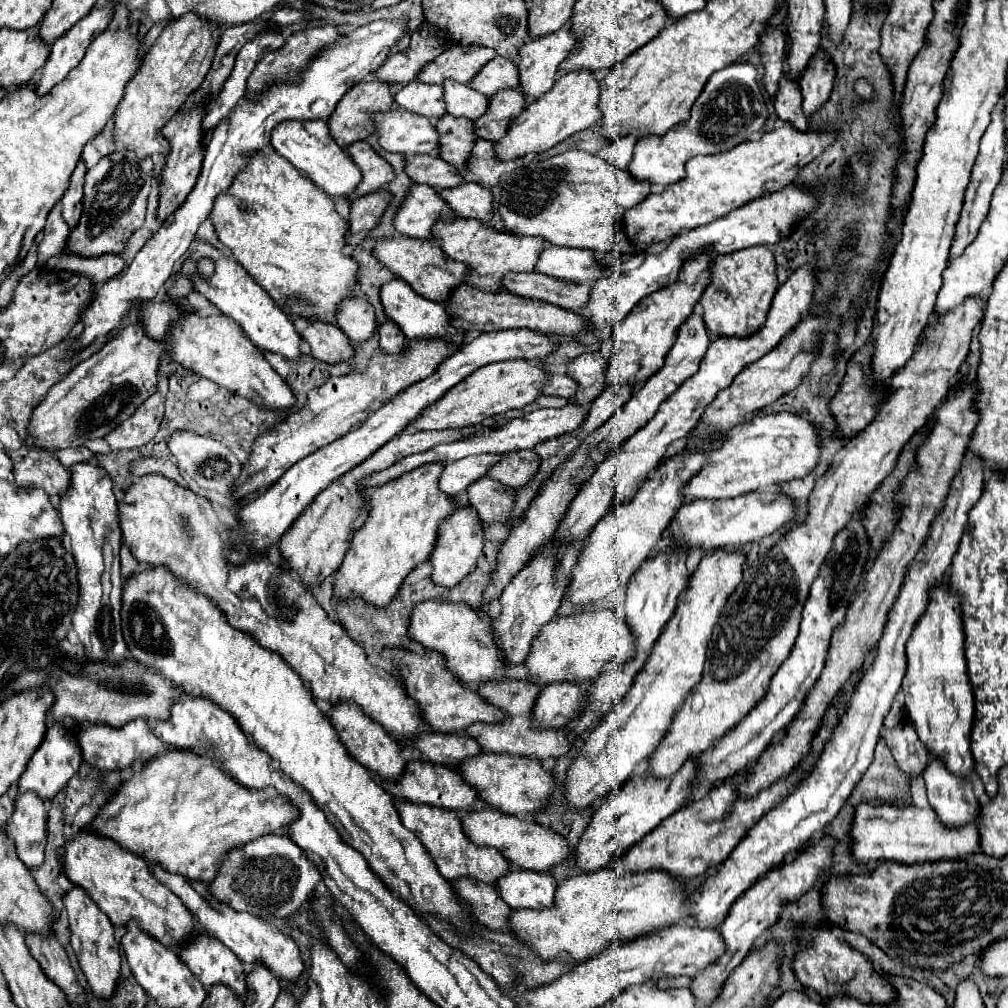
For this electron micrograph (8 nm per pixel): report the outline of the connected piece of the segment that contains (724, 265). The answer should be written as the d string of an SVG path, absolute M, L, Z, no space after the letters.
M749 247L745 251L717 255L711 263L711 279L699 303L703 307L703 321L713 335L747 337L757 331L767 317L771 299L779 287L775 275L775 259L767 247Z

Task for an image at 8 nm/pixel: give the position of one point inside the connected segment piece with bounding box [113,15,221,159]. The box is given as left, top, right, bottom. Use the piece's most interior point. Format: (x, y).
(175, 66)

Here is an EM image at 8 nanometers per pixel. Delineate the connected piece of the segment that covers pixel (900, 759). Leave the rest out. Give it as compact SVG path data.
M905 721L901 723L899 727L895 729L885 729L881 733L883 741L887 743L887 747L891 749L893 753L893 759L895 763L899 765L899 769L911 777L911 779L917 779L919 773L927 767L929 763L929 751L927 747L919 741L917 737L917 731L913 727L911 721Z

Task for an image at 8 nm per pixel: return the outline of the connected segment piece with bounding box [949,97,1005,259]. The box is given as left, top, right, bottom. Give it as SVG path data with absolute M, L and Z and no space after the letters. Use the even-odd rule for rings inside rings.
M1003 97L999 99L995 111L993 111L993 121L987 127L983 139L981 139L981 149L977 155L977 161L973 165L973 173L971 173L971 183L965 191L965 203L963 203L963 211L961 217L957 221L955 227L955 237L951 243L951 251L949 251L949 259L955 259L957 255L961 255L961 251L965 251L965 247L977 237L977 231L985 219L985 215L989 213L989 203L991 203L991 195L993 189L997 187L997 183L1001 181L1001 171L1003 171L1003 163L1005 163L1005 125L1003 125L1003 107L1005 101Z

